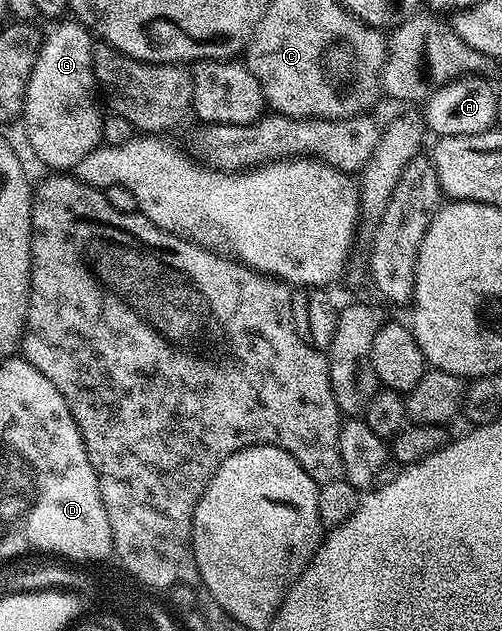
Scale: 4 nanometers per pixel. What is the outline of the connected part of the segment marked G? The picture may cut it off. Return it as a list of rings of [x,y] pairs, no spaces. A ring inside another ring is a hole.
[[[67,21],[54,25],[57,27],[43,39],[21,115],[34,149],[51,170],[74,169],[102,141],[104,117],[92,66],[95,40],[86,25]]]

